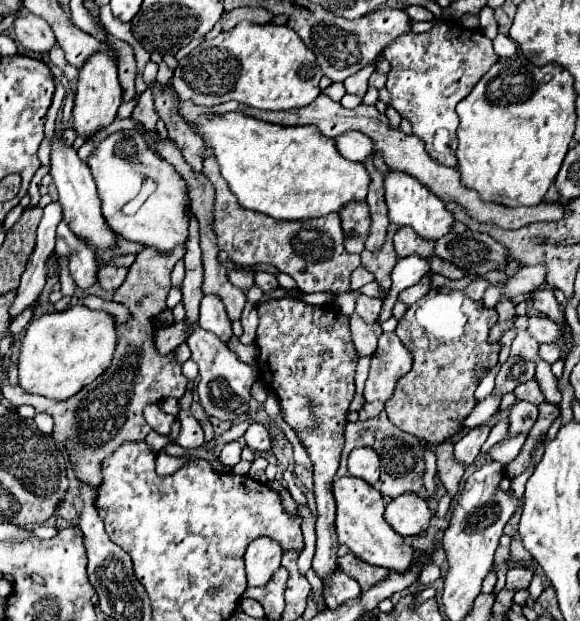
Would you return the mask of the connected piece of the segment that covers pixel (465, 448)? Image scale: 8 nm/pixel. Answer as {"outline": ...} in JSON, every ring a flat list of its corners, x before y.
{"outline":[[481,424,481,426,469,430,469,432,467,432,463,438,459,438,459,442,455,444,455,458,457,458,459,462,463,462,465,466,473,464,473,460,477,458,477,454,479,454,479,450,481,450,483,442,487,440,489,432,491,432,491,424]]}

